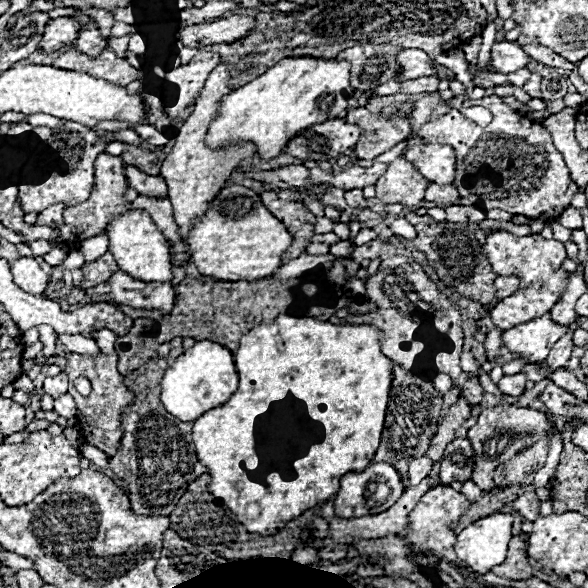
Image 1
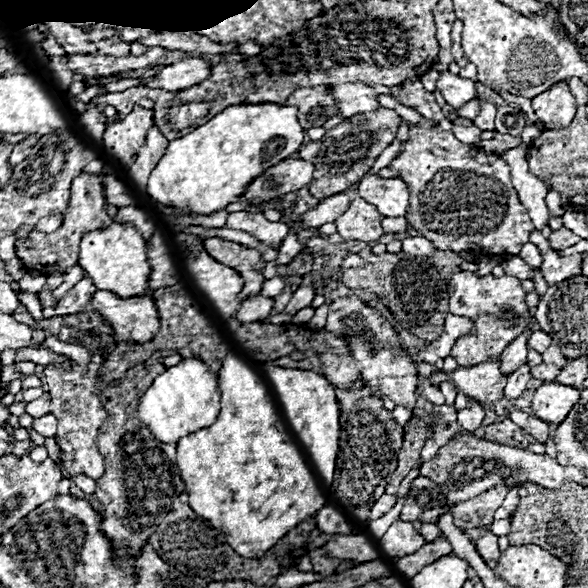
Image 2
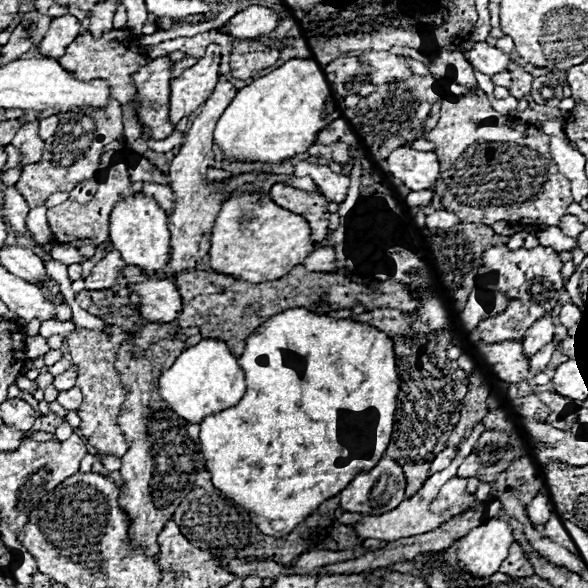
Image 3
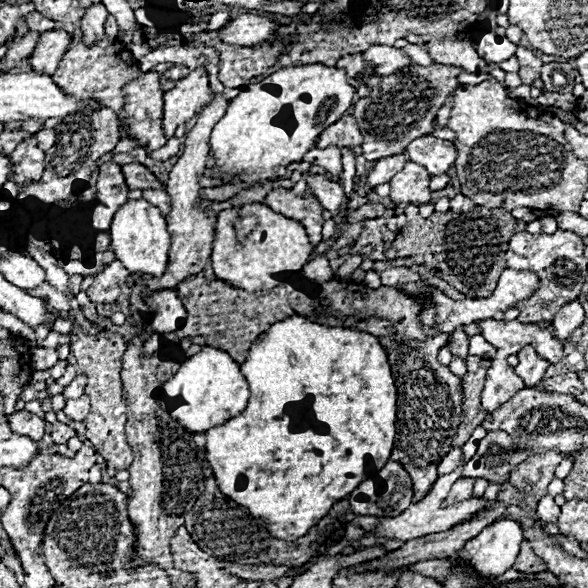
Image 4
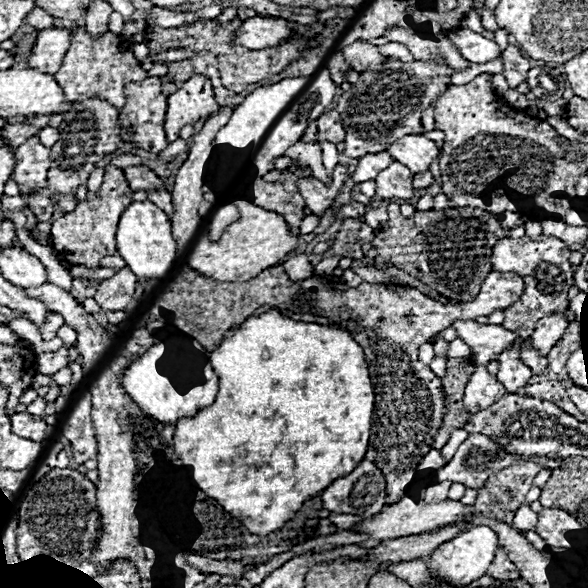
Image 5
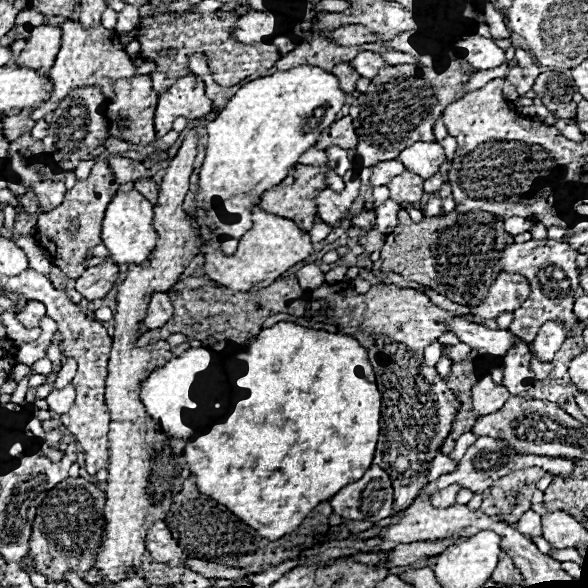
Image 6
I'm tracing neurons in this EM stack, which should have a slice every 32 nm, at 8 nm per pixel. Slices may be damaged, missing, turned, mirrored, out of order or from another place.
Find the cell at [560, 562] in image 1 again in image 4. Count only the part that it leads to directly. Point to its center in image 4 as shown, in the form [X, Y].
[584, 522]

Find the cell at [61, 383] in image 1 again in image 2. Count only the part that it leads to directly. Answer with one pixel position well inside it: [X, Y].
[40, 408]

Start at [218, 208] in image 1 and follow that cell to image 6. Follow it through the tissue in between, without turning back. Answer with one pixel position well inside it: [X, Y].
[275, 244]

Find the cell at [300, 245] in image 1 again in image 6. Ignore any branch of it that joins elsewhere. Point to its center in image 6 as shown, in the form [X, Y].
[298, 202]

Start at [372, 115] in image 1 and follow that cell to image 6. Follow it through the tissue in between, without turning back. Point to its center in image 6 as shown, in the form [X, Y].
[401, 105]

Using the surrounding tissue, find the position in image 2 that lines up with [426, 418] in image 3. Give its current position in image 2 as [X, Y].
[367, 465]

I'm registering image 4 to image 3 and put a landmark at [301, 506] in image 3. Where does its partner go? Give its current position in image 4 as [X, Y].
[311, 510]

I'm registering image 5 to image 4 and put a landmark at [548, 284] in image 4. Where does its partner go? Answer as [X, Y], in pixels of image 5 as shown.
[532, 290]

